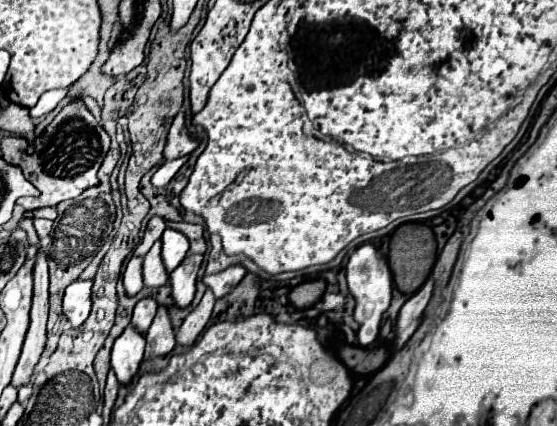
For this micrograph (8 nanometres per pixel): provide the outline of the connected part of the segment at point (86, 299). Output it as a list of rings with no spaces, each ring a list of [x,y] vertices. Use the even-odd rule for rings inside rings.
[[[75,280],[67,286],[63,296],[63,314],[73,328],[81,326],[91,312],[91,286],[93,280]]]

